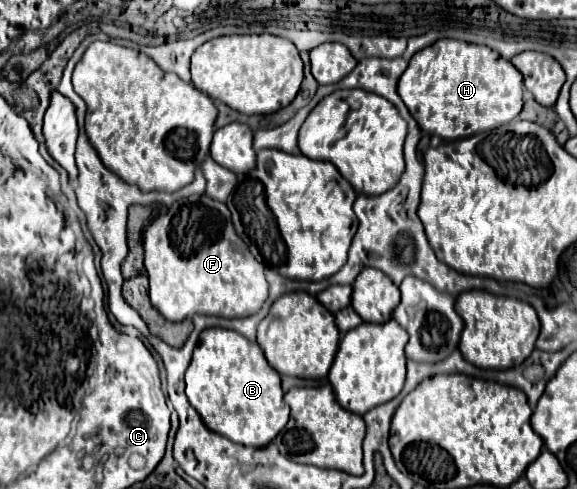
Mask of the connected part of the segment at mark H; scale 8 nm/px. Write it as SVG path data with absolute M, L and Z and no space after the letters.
M440 39L418 51L398 81L398 93L420 129L446 141L466 139L510 123L522 111L522 75L496 51L456 39Z

